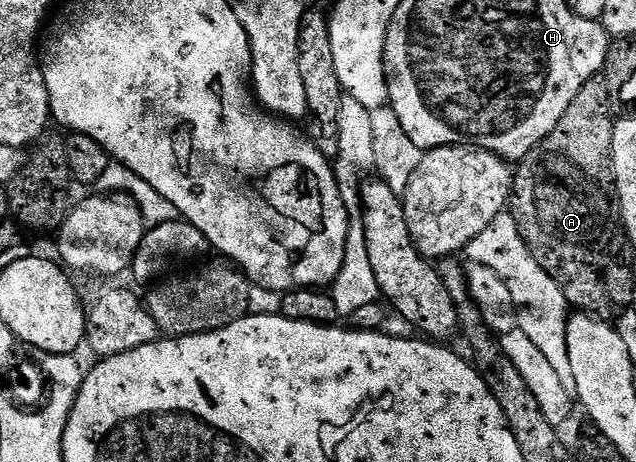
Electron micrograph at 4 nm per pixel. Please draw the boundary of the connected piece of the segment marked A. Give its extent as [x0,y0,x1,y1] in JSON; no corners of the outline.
[509,76,617,316]

